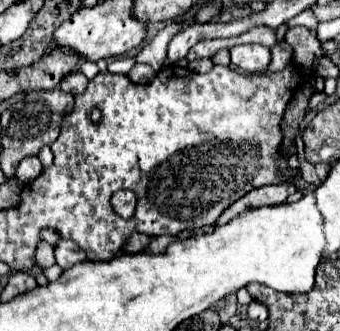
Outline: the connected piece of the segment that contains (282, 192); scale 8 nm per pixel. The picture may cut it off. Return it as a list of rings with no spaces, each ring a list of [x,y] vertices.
[[[291,182],[279,184],[279,186],[263,186],[259,190],[251,190],[251,194],[245,194],[243,198],[239,198],[237,202],[233,202],[233,206],[229,206],[221,216],[217,224],[227,224],[233,216],[257,208],[257,206],[273,206],[273,204],[283,204],[287,200],[289,194],[293,194],[297,188]]]

